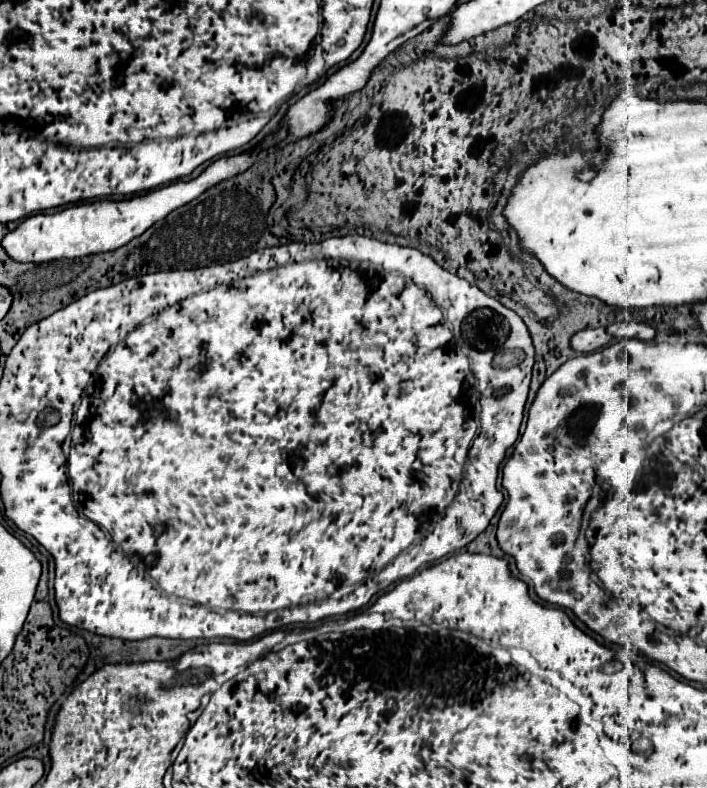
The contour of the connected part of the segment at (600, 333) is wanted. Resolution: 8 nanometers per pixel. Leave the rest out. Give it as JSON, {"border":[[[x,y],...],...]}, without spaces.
{"border":[[[587,328],[587,330],[581,330],[577,332],[573,338],[571,338],[571,348],[575,352],[595,352],[603,346],[607,346],[611,342],[611,334],[605,330],[605,328]]]}

